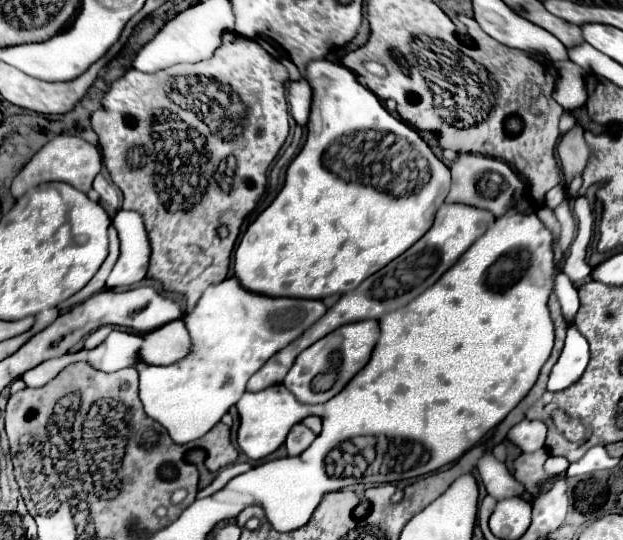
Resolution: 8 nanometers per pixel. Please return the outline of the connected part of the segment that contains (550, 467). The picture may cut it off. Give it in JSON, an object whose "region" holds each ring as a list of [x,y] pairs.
{"region":[[[550,456],[548,460],[546,460],[546,464],[544,464],[544,468],[548,470],[548,472],[552,472],[552,474],[564,474],[566,472],[566,468],[568,468],[568,460],[566,458],[560,458],[560,456]]]}

